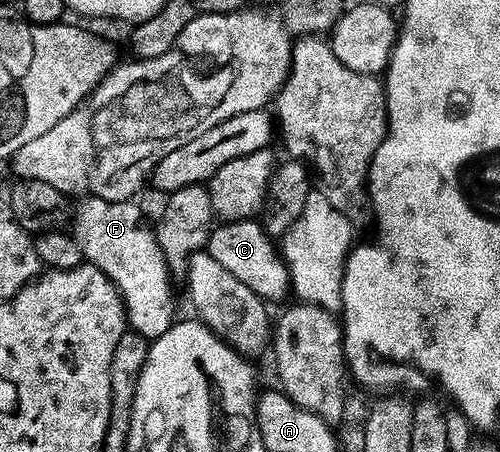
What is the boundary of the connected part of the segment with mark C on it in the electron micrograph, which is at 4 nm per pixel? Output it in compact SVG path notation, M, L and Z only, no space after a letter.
M250 219L218 224L209 238L207 251L219 259L219 263L223 263L223 267L227 267L227 271L239 279L239 283L247 283L247 287L251 287L257 297L272 303L283 300L285 293L287 297L290 292L289 268L285 265L282 250L273 246L274 238L267 232L266 226L259 222Z

